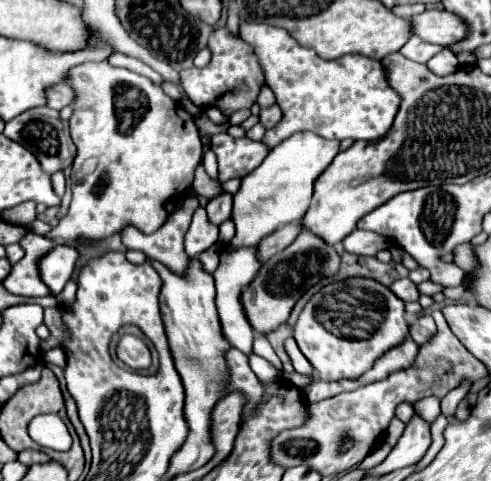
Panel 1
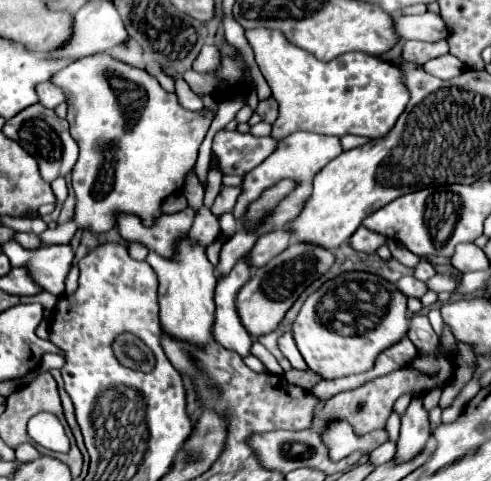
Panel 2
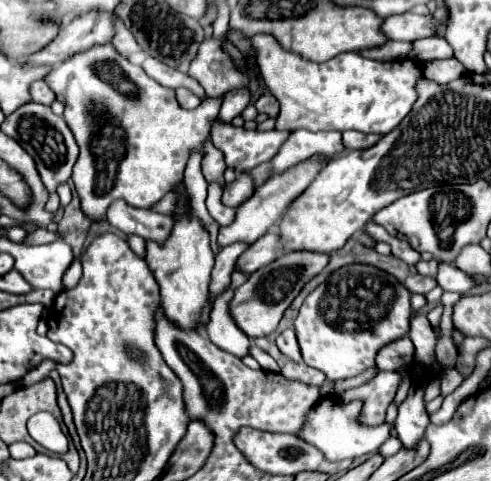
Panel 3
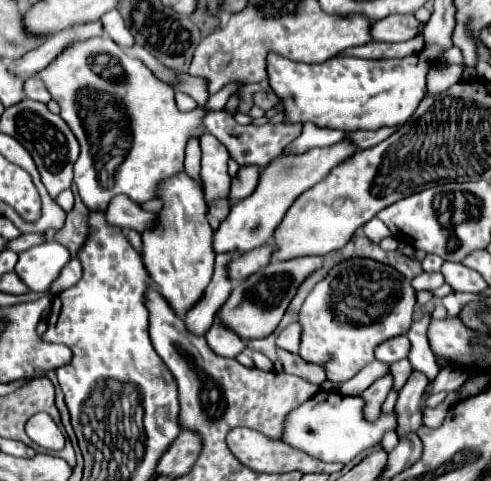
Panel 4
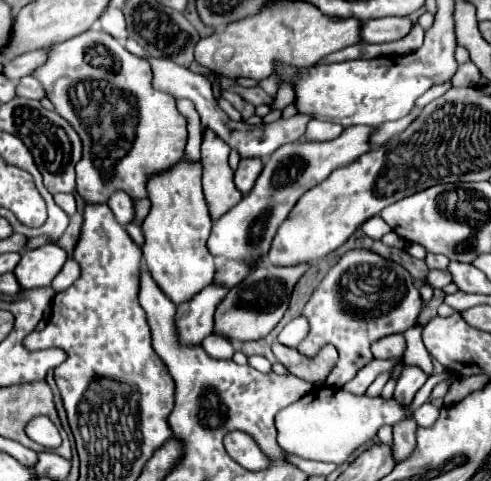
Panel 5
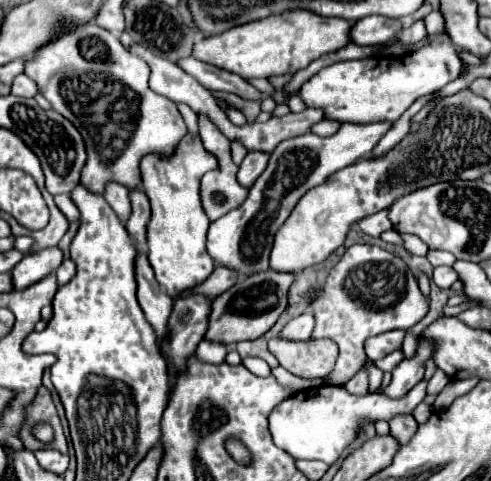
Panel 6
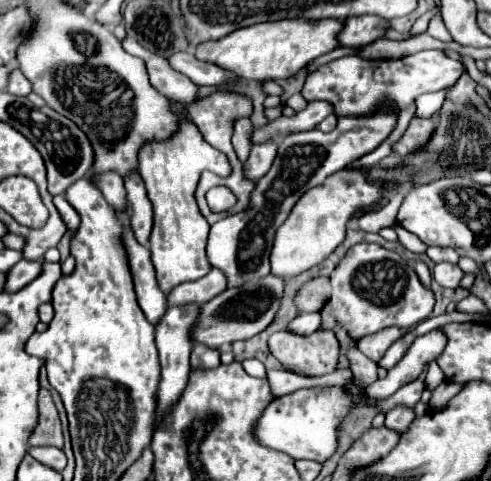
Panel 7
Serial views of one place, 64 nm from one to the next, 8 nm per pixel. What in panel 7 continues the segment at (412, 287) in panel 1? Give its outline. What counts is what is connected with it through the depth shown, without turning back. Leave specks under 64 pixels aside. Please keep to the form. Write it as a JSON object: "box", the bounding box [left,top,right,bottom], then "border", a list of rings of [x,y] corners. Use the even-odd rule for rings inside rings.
{"box":[434,262,464,288],"border":[[[440,262],[434,266],[434,280],[444,288],[458,288],[462,278],[464,278],[464,272],[458,268],[458,264]]]}

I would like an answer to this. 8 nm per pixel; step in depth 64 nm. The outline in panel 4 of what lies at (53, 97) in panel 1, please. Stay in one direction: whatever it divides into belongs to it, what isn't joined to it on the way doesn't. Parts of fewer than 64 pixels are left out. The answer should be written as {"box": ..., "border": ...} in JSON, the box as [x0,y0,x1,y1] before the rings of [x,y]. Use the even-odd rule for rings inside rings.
{"box":[24,76,50,104],"border":[[[30,76],[30,78],[24,80],[24,96],[32,98],[32,100],[38,100],[38,102],[44,102],[44,104],[50,100],[48,90],[44,88],[44,84],[38,76]]]}

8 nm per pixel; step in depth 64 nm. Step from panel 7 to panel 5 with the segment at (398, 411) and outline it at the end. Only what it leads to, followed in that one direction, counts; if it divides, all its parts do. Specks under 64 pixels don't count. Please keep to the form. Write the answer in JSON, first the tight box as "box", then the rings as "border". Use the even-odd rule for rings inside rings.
{"box":[394,418,418,460],"border":[[[404,418],[400,422],[396,422],[394,426],[394,458],[402,460],[404,456],[408,456],[410,448],[416,444],[416,428],[418,424],[410,418]]]}

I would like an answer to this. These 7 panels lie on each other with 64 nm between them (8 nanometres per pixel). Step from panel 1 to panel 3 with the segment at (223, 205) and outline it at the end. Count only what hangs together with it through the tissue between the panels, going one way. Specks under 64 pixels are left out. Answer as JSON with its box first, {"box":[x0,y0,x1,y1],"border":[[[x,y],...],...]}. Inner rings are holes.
{"box":[222,172,254,208],"border":[[[240,172],[232,184],[224,186],[222,202],[226,206],[236,208],[236,204],[242,204],[244,200],[248,200],[248,196],[252,196],[252,192],[254,192],[254,178],[250,176],[250,172]]]}

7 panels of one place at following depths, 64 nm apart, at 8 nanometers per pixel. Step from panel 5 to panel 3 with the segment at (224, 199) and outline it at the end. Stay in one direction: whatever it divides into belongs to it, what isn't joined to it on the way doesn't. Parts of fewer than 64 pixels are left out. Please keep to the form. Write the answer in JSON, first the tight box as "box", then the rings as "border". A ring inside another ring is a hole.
{"box":[202,138,226,188],"border":[[[210,138],[204,140],[202,150],[204,150],[204,158],[202,158],[202,174],[204,174],[204,178],[208,180],[208,184],[216,182],[216,184],[220,184],[224,188],[226,186],[226,180],[224,180],[224,170],[226,170],[224,156],[218,152],[218,148],[212,144]]]}

